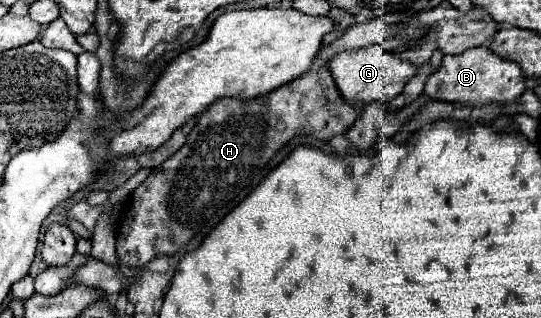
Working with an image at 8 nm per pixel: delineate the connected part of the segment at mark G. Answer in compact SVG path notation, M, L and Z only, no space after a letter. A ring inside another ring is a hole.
M369 45L369 47L359 47L359 49L349 49L343 53L337 53L329 63L327 63L337 89L349 103L369 103L369 101L391 101L395 95L403 91L403 85L417 73L417 65L405 63L395 53L387 53L379 45Z

